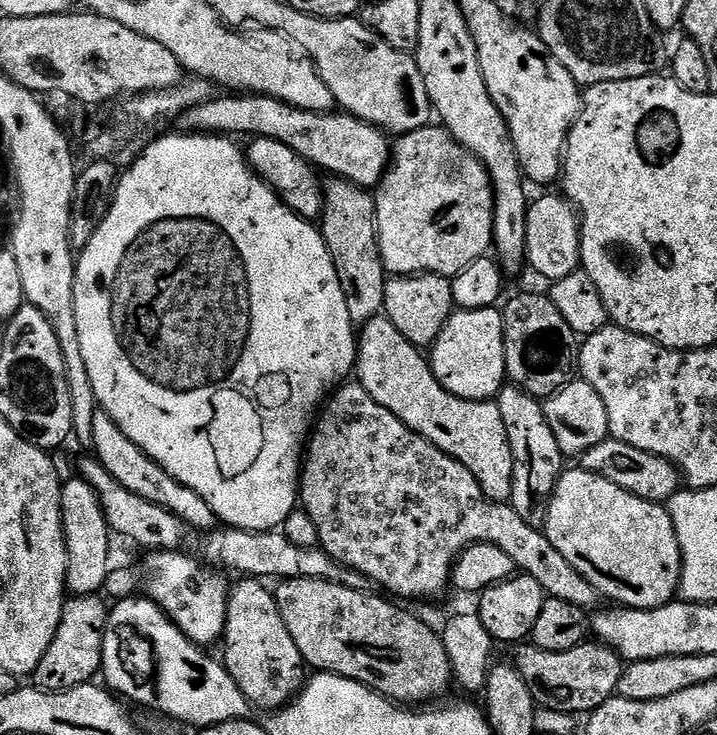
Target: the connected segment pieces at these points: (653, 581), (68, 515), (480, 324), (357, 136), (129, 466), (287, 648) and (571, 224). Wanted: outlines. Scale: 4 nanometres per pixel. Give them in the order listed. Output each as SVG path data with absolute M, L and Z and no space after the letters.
M573 466L560 473L542 531L554 542L554 550L582 574L601 597L626 608L661 608L677 599L682 556L678 534L667 507L643 500L606 482L593 472Z
M65 479L60 490L60 520L64 524L64 541L68 547L66 588L72 596L91 596L99 593L108 580L108 523L100 503L85 480Z
M499 307L453 311L430 349L430 363L434 378L450 394L463 400L495 401L506 384L503 311Z
M232 94L236 96L222 96L210 101L202 102L198 106L190 106L190 110L180 113L175 117L175 127L181 132L189 134L202 132L205 134L215 134L217 136L227 136L229 138L240 138L240 135L247 138L274 138L274 142L282 142L282 146L290 146L294 154L298 154L306 163L312 165L321 173L332 178L348 180L357 187L372 190L379 184L390 163L390 140L385 133L365 120L359 120L356 116L349 116L340 110L331 112L311 112L302 110L293 104L282 102L273 96L263 94Z
M99 410L94 414L90 448L91 451L96 451L93 452L95 459L100 461L102 467L111 476L118 478L118 482L122 482L122 486L126 486L126 490L170 510L179 520L183 520L193 529L208 530L213 527L214 517L210 506L206 506L206 502L202 498L198 498L198 494L194 490L190 490L174 478L170 478L170 474L166 474L166 470L162 470L162 466L158 466L158 462L154 462L142 449L134 446L134 442L130 442L130 438L126 438L126 434L122 434L122 430L118 430L118 426L110 418L110 414Z
M256 578L237 581L228 590L222 663L253 709L279 710L299 693L306 680L306 665L282 622L273 589Z
M563 195L540 196L528 205L526 218L526 246L524 247L527 267L532 267L548 282L566 278L580 268L580 217L573 205Z

